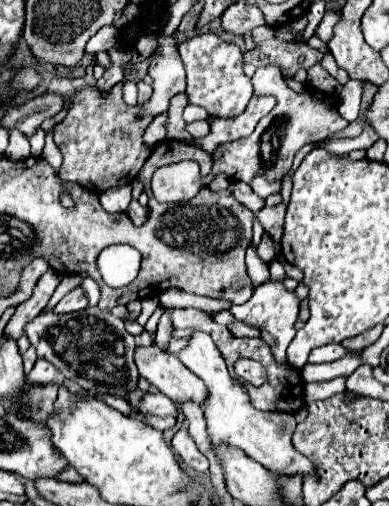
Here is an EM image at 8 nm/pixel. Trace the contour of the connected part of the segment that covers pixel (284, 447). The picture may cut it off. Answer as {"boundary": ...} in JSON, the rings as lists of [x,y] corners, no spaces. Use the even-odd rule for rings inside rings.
{"boundary":[[[195,332],[191,336],[189,346],[179,352],[179,360],[207,384],[209,400],[203,406],[203,412],[207,418],[207,430],[209,430],[213,444],[227,444],[227,446],[239,448],[277,476],[297,476],[297,474],[311,476],[311,474],[315,474],[315,466],[311,464],[311,460],[307,460],[303,454],[297,454],[297,450],[291,444],[291,436],[297,426],[295,418],[285,412],[255,410],[247,396],[245,384],[237,382],[235,378],[229,376],[225,360],[219,354],[219,350],[213,344],[209,334]]]}

